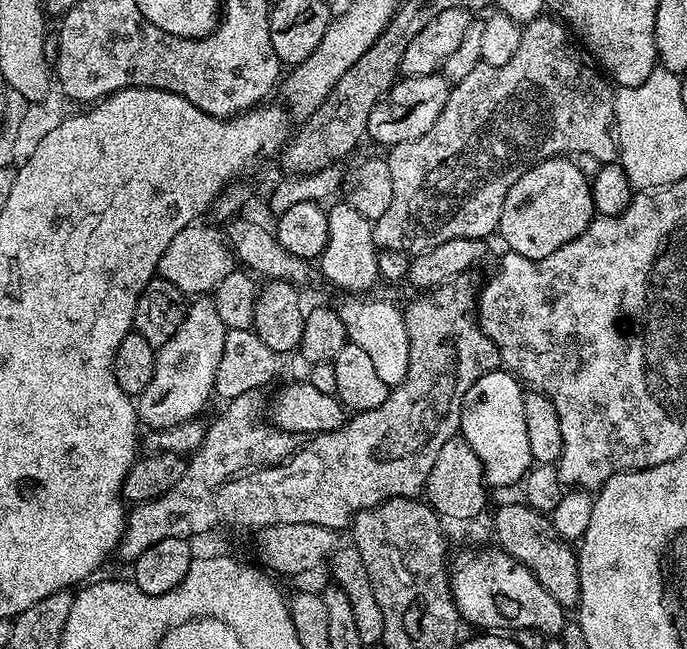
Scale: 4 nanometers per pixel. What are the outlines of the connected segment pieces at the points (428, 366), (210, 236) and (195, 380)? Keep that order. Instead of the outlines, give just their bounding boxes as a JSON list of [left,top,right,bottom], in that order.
[[308,282,501,530],[158,222,238,298],[138,298,228,430]]

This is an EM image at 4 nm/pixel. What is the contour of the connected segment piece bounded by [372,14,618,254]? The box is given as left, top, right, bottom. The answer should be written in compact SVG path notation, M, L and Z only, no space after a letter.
M541 14L538 18L534 18L529 24L523 25L518 50L515 51L514 58L510 58L510 62L506 62L506 66L495 68L483 62L478 63L474 66L474 70L466 75L466 78L451 85L446 106L442 110L442 114L438 114L438 122L434 122L434 126L430 126L430 130L426 130L426 134L422 134L422 138L414 138L410 142L391 145L389 152L392 153L387 153L386 159L390 166L390 178L394 178L394 198L390 198L390 210L386 210L386 214L382 214L382 218L375 220L372 226L377 249L402 250L409 254L415 254L425 252L427 248L433 248L442 242L450 242L450 238L474 238L475 240L488 238L491 232L493 235L499 229L502 206L506 202L506 194L510 190L510 186L514 186L514 182L518 182L518 178L522 178L522 174L526 174L526 170L530 170L535 164L541 164L544 160L553 160L556 156L567 157L569 154L576 158L589 156L590 159L596 160L595 162L600 164L611 164L617 159L618 149L614 131L616 97L613 85L589 63L585 53L577 47L574 40L574 45L572 45L571 39L573 40L573 37L570 35L569 29L559 19L548 14Z

